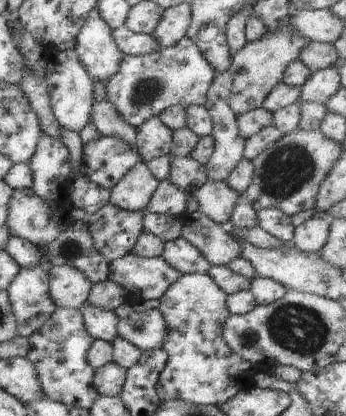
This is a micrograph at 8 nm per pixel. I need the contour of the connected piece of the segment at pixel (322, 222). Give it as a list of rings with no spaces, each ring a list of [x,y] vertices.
[[[315,216],[299,224],[294,229],[291,244],[306,254],[320,253],[329,235],[330,220],[325,216]]]

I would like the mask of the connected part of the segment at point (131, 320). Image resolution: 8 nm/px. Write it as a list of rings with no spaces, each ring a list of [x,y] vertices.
[[[159,299],[123,302],[122,306],[113,310],[118,317],[119,336],[142,351],[161,348],[166,338],[167,326],[159,308]]]

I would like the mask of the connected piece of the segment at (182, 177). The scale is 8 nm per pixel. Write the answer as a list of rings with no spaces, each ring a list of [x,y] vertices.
[[[170,154],[169,178],[180,190],[190,194],[209,181],[205,165],[191,156],[180,158],[174,154]]]

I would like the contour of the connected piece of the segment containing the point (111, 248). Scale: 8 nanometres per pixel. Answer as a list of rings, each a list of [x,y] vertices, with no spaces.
[[[108,203],[90,214],[87,227],[94,248],[109,262],[126,256],[144,232],[145,213],[122,210]]]

